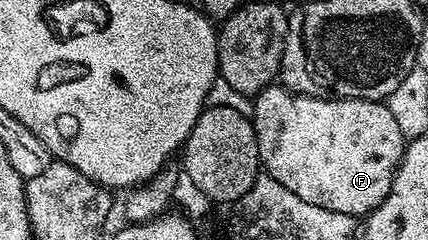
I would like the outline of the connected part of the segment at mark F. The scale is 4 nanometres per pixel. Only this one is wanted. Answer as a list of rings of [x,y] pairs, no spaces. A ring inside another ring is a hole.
[[[271,86],[253,97],[253,110],[261,167],[265,175],[276,178],[280,186],[288,186],[292,194],[304,198],[304,202],[312,202],[312,206],[324,206],[355,218],[369,216],[372,209],[384,202],[408,143],[392,118],[392,110],[388,110],[384,102],[300,96],[289,88]]]

